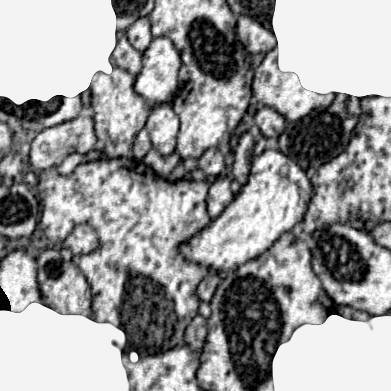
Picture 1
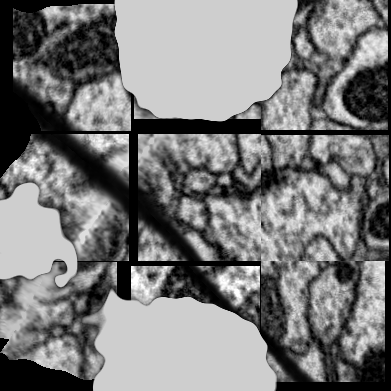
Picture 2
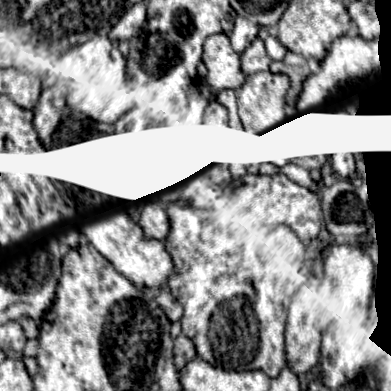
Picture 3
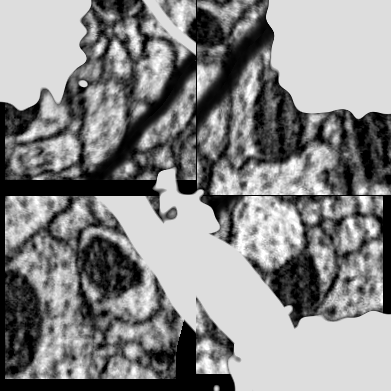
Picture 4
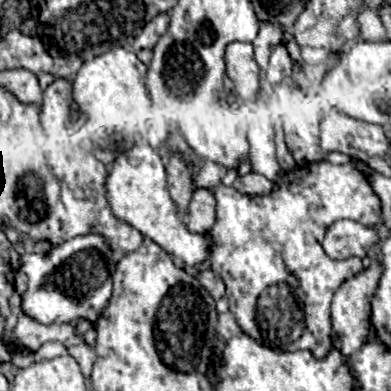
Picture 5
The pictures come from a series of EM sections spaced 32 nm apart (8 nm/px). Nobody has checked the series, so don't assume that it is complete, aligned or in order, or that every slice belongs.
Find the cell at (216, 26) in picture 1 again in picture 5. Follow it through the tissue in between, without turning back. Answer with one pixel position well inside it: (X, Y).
(186, 82)

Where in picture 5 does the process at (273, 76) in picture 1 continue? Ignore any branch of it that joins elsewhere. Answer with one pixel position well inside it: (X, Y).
(113, 90)

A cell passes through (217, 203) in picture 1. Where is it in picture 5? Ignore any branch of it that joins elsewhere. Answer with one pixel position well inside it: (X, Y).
(202, 206)

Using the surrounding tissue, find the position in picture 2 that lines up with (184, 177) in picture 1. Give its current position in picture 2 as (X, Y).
(230, 189)

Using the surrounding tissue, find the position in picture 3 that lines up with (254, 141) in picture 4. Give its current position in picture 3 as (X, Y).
(257, 354)

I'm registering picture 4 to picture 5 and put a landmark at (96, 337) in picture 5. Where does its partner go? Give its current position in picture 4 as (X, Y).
(90, 335)

